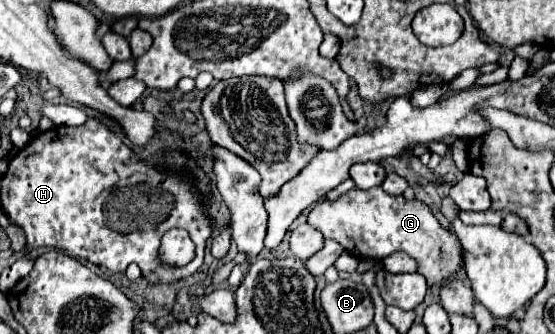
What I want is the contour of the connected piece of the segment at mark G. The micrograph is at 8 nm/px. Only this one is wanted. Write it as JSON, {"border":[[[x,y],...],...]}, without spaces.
{"border":[[[353,188],[347,194],[341,194],[337,200],[323,200],[309,212],[307,222],[319,228],[325,238],[339,242],[359,260],[383,260],[393,252],[407,252],[417,260],[417,270],[427,278],[429,284],[443,284],[443,280],[453,278],[463,262],[459,240],[455,240],[451,230],[441,228],[423,202],[407,202],[403,196],[391,196],[381,188]]]}

